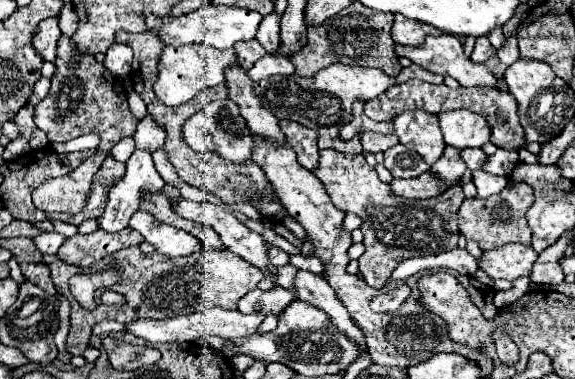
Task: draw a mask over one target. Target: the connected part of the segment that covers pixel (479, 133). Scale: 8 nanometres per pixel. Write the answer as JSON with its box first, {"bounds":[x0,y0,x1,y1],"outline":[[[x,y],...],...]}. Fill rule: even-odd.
{"bounds":[439,110,491,148],"outline":[[[451,110],[439,114],[444,141],[457,148],[481,148],[491,140],[491,128],[485,116],[471,110]]]}

